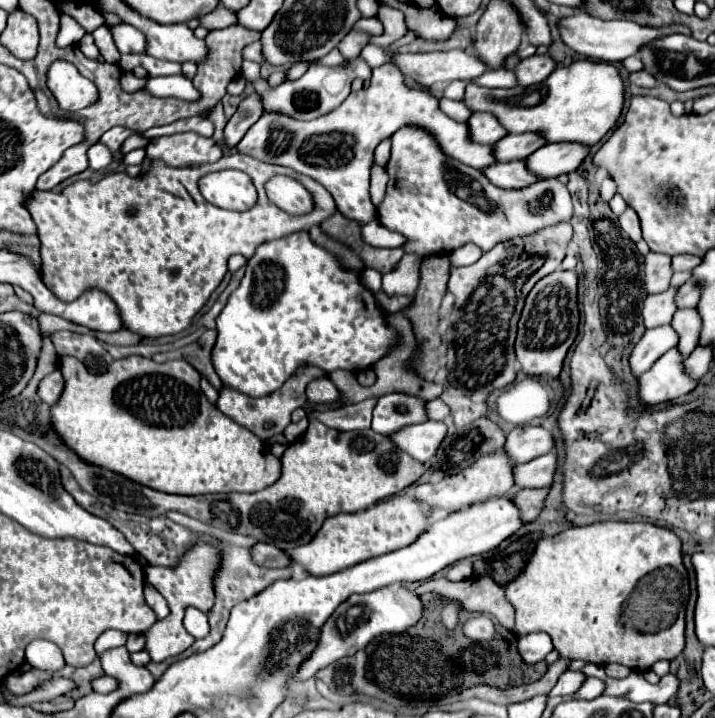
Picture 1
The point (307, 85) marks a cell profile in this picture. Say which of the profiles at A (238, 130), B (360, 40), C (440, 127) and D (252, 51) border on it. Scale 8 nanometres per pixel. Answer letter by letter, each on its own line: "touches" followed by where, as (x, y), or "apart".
A: touches (260, 100)
B: touches (352, 58)
C: touches (309, 119)
D: touches (252, 60)

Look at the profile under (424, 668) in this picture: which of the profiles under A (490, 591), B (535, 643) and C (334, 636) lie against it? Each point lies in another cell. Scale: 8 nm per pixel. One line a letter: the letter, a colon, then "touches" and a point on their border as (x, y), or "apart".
A: touches (436, 593)
B: touches (521, 655)
C: touches (406, 630)

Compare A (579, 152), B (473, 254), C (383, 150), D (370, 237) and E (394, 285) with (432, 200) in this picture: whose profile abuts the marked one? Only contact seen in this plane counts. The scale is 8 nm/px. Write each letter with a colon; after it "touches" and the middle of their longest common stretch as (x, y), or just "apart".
A: touches (549, 178)
B: touches (466, 244)
C: touches (390, 152)
D: touches (393, 230)
E: touches (414, 253)

